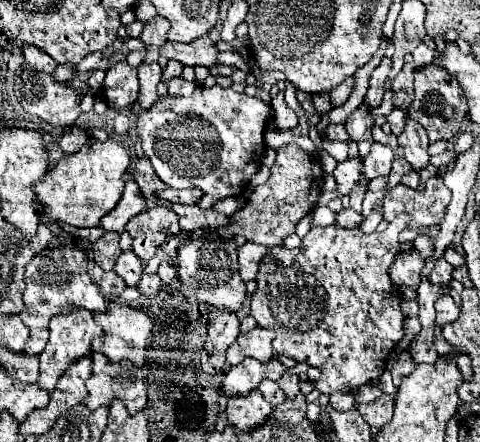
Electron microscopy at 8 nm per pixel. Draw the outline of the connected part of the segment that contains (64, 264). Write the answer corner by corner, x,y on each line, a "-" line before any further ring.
55,247
47,249
35,259
27,263
25,271
25,291
23,291
23,303
25,309
19,315
21,321
29,327
29,343
23,349
27,355
39,355
45,349
47,337
49,337
49,321
53,315
67,315
73,309
87,309
91,313
103,313
105,311
105,297
101,293
101,287
95,285
87,273
89,261
85,253
77,247

